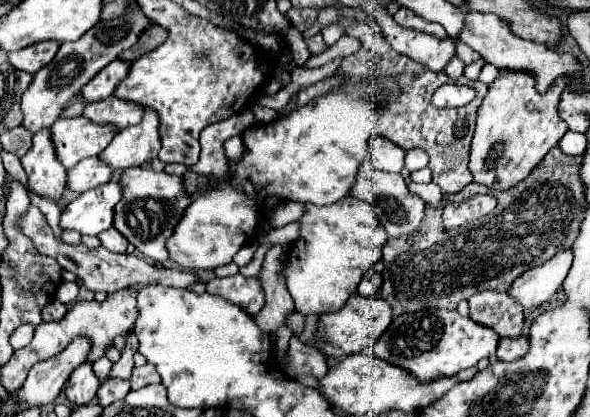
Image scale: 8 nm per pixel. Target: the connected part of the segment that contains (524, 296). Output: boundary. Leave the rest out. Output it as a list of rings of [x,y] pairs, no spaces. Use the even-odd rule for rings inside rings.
[[[564,249],[558,253],[558,257],[552,257],[546,263],[528,269],[524,275],[520,275],[508,291],[518,297],[524,309],[534,309],[546,303],[560,289],[562,281],[566,279],[566,273],[570,271],[570,265],[572,251]]]

